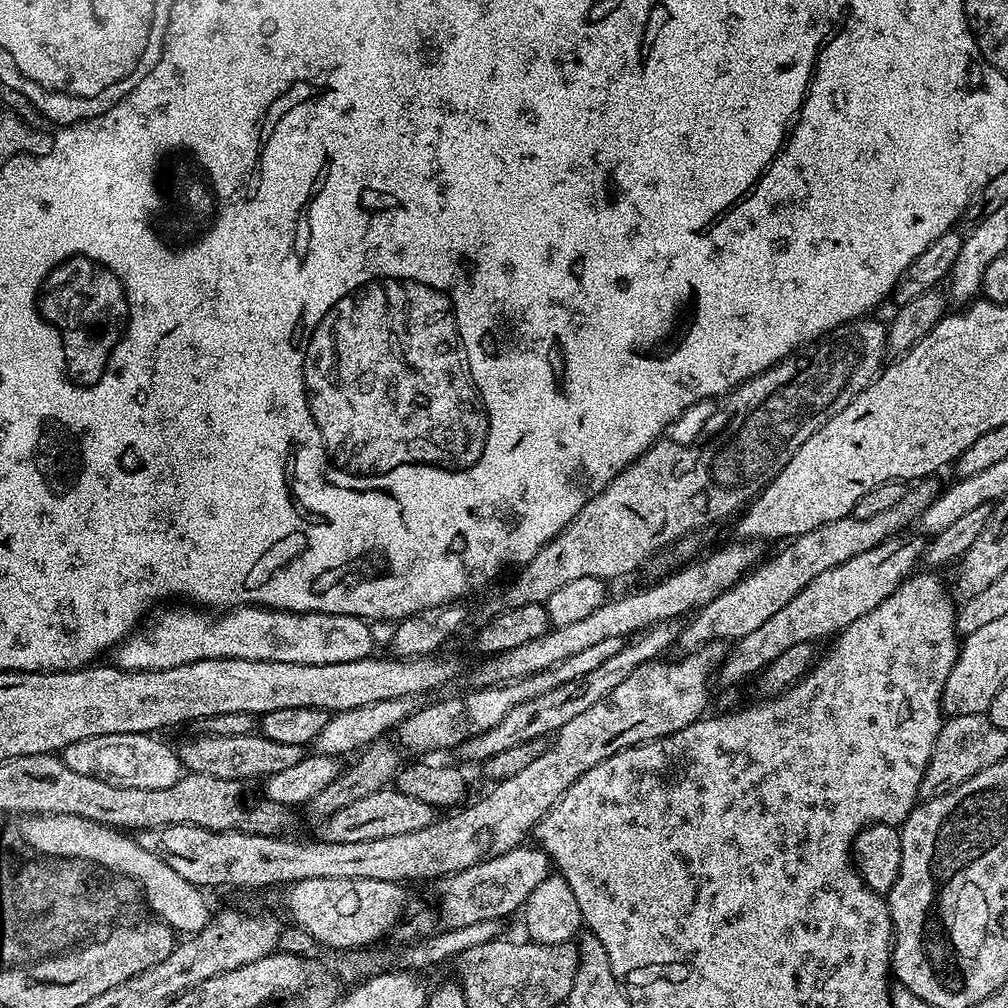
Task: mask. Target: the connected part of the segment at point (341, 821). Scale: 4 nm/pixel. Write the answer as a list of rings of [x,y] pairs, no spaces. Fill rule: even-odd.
[[[389,786],[378,790],[374,794],[366,794],[358,802],[338,810],[333,816],[323,821],[323,839],[330,842],[362,842],[363,840],[377,840],[378,838],[390,838],[394,834],[414,834],[414,830],[422,830],[430,826],[437,819],[438,812],[435,807],[420,802]]]

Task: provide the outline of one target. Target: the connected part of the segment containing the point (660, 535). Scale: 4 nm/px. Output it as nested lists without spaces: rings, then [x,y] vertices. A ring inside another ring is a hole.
[[[861,318],[851,320],[848,324],[840,324],[815,342],[792,353],[785,360],[780,360],[772,368],[766,369],[765,372],[757,376],[751,376],[737,388],[732,389],[723,397],[722,403],[724,405],[713,414],[712,421],[705,426],[704,433],[700,436],[700,444],[675,444],[674,441],[668,440],[669,438],[661,438],[651,444],[634,463],[623,468],[597,496],[590,498],[586,502],[586,506],[582,506],[582,510],[578,510],[578,514],[568,523],[568,527],[563,528],[548,544],[544,544],[542,550],[538,550],[538,554],[534,556],[532,561],[523,565],[515,573],[515,575],[517,574],[516,581],[504,592],[503,607],[547,605],[550,594],[555,594],[557,590],[562,590],[562,586],[567,586],[568,583],[575,582],[578,578],[598,578],[605,582],[611,582],[615,576],[624,576],[627,572],[634,571],[643,560],[650,559],[659,548],[665,547],[664,549],[667,549],[682,537],[699,533],[701,531],[699,528],[704,528],[707,524],[714,523],[715,520],[724,520],[731,512],[737,511],[736,513],[739,513],[745,505],[760,495],[761,490],[786,466],[786,462],[790,462],[790,458],[794,458],[798,446],[802,446],[802,442],[806,442],[806,438],[810,438],[810,434],[814,434],[831,416],[838,414],[838,410],[850,406],[850,402],[855,396],[880,375],[888,346],[888,329],[883,323],[879,324],[878,321],[872,319]]]

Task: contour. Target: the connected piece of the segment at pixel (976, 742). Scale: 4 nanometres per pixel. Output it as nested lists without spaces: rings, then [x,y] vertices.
[[[962,714],[961,716],[948,716],[940,725],[940,733],[934,742],[934,750],[930,754],[930,762],[924,771],[920,783],[919,799],[927,802],[962,786],[974,774],[978,774],[988,763],[997,759],[996,744],[988,740],[990,725],[987,715]]]

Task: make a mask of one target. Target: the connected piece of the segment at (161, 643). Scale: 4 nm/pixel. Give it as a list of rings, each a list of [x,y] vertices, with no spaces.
[[[196,606],[172,608],[164,612],[145,632],[133,631],[132,635],[117,644],[114,649],[115,667],[125,672],[153,672],[182,666],[190,662],[203,660],[225,660],[242,658],[243,660],[261,660],[262,662],[302,662],[314,666],[326,666],[334,662],[358,662],[373,655],[372,624],[361,616],[346,614],[322,614],[321,612],[281,612],[279,608],[245,606],[225,611],[217,620],[208,620],[209,613]]]

